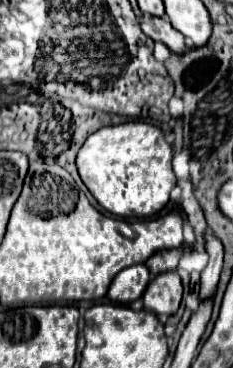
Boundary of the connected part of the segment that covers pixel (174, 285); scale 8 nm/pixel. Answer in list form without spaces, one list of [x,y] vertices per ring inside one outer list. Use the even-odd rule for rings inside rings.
[[[171,270],[171,272],[157,274],[149,282],[143,294],[143,302],[145,302],[145,308],[155,314],[175,314],[179,308],[181,296],[183,296],[181,278],[175,270]]]

